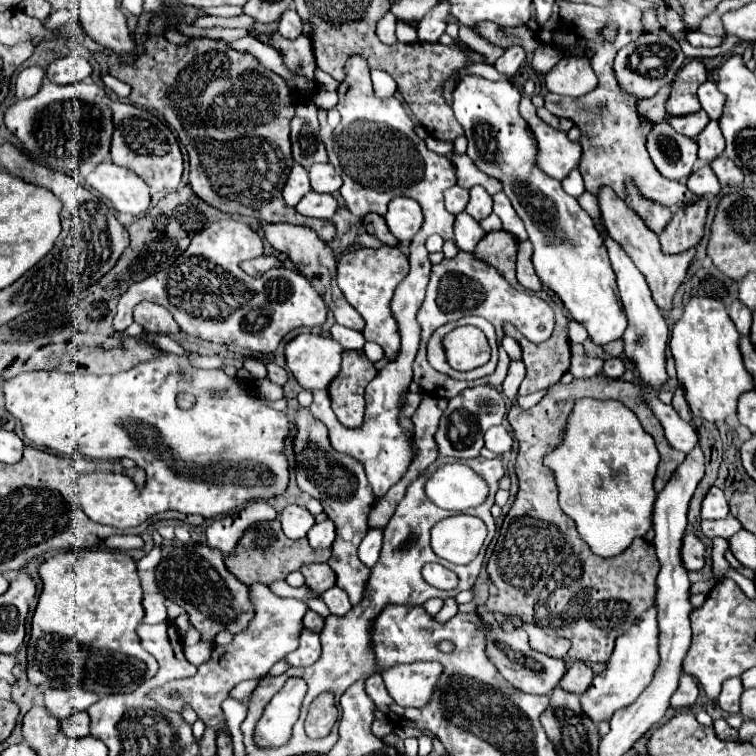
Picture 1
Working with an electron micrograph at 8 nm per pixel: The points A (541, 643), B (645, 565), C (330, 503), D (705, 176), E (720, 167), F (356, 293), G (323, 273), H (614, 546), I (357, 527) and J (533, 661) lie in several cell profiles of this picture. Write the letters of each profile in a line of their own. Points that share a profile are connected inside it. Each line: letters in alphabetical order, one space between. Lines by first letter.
A
B
C I
D
E
F
G
H
J

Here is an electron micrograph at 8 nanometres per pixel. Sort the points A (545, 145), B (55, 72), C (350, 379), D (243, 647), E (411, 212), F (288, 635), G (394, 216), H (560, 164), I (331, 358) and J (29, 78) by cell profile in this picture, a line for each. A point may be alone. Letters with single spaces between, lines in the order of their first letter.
A H
B
C
D F
E G
I
J

